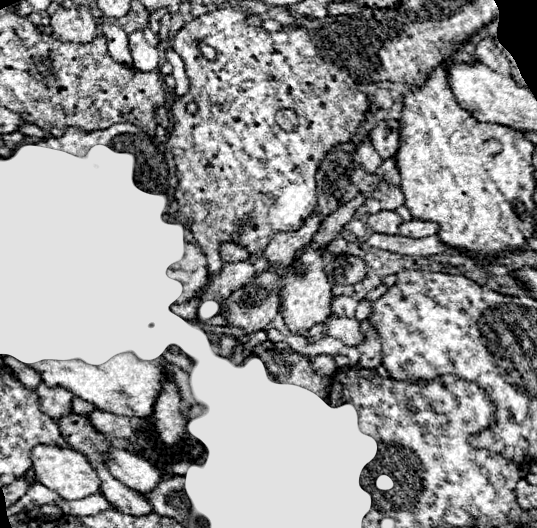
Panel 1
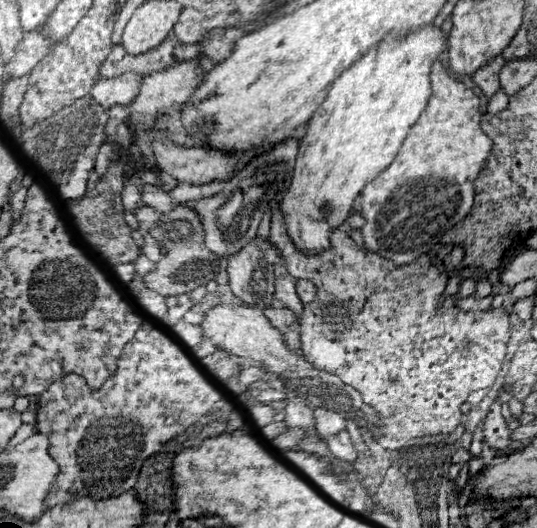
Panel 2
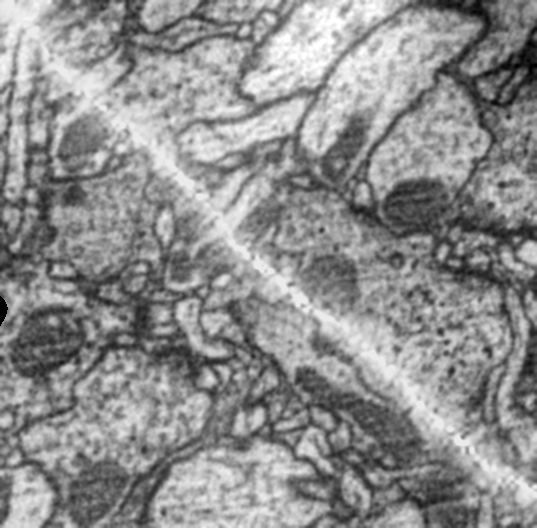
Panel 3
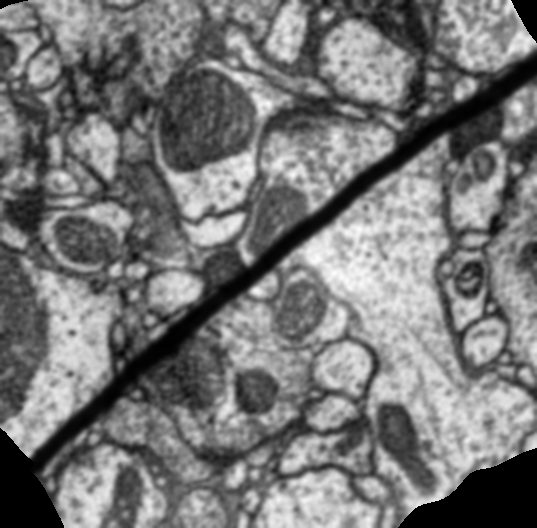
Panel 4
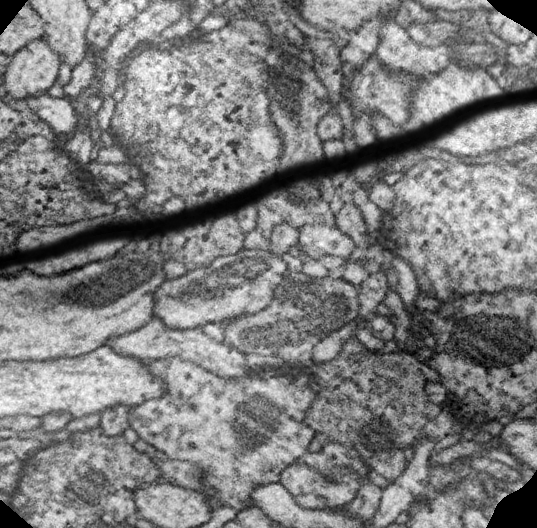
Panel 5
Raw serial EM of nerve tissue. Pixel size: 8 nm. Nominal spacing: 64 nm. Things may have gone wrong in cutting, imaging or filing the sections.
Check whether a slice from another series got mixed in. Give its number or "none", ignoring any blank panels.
4

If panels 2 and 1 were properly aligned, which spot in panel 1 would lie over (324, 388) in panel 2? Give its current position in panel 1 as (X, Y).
(331, 190)

